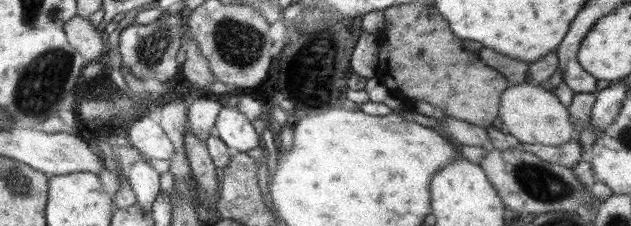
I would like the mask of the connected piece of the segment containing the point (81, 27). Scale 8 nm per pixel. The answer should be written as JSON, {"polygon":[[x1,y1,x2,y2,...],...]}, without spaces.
{"polygon":[[72,17,64,25,64,31,69,44,82,55,86,63,102,57,108,49,104,34,99,33,86,18]]}

